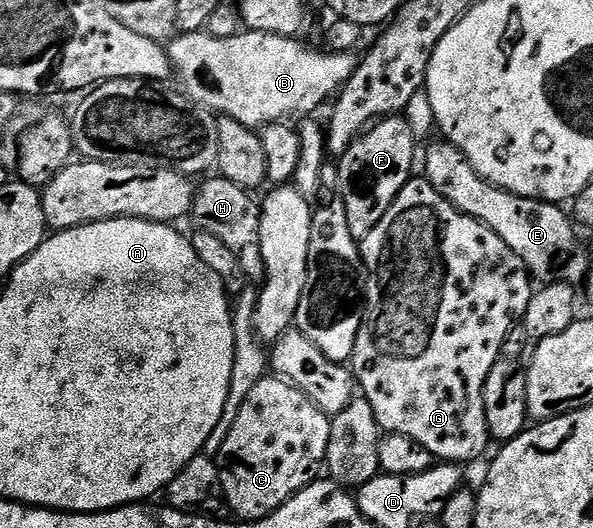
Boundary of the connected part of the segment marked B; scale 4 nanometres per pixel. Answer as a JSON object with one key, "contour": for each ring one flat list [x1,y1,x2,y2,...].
{"contour":[[202,31,174,36,168,42,167,52,176,80,181,80,180,88,191,100,198,101,214,114,230,117,257,131,270,121,285,121,291,113,312,114,309,112,319,108,325,100,328,102,357,70,358,58,352,52,320,53,317,49,304,49,299,42,297,37,274,33,241,31,238,37,212,37,209,31]]}

